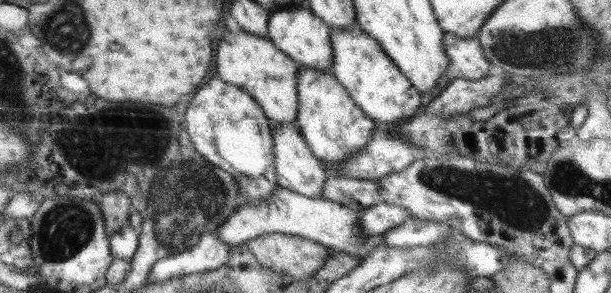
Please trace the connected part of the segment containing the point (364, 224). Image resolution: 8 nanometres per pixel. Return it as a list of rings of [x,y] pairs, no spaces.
[[[376,202],[360,211],[358,215],[359,231],[363,234],[363,239],[372,235],[382,235],[387,230],[404,224],[411,217],[403,206]]]

